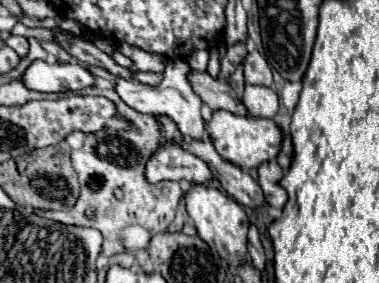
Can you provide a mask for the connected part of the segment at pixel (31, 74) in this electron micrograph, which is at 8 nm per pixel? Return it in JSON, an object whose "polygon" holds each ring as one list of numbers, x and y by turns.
{"polygon":[[33,60,23,72,21,82,37,92,75,92,93,86,95,78,79,64,47,64,43,60]]}

